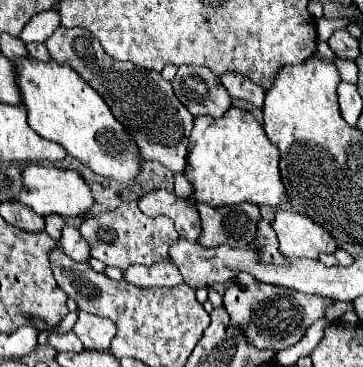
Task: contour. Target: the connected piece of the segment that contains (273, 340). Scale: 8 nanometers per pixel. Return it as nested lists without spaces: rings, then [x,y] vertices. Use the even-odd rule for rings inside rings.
[[[245,272],[239,274],[237,280],[229,282],[223,300],[225,300],[225,308],[231,316],[231,322],[237,324],[245,332],[247,340],[257,348],[269,348],[269,350],[285,350],[285,348],[297,344],[303,338],[305,330],[313,322],[323,318],[325,308],[333,302],[329,298],[309,296],[309,294],[303,294],[297,290],[263,284]]]

